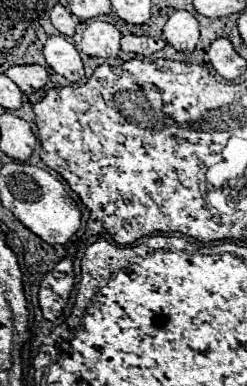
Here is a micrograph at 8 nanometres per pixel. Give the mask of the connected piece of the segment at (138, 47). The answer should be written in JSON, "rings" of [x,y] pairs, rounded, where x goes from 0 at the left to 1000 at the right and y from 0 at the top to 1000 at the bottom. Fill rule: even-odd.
{"rings":[[[494,93],[494,130],[502,135],[543,135],[559,145],[615,145],[623,135],[656,130],[672,119],[672,109],[656,98],[623,98],[623,93]]]}

